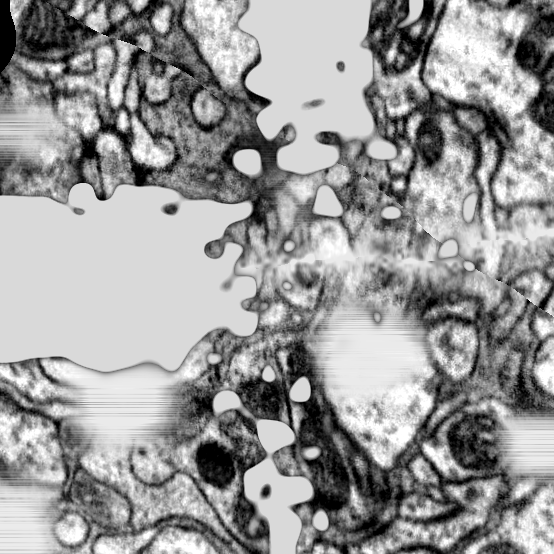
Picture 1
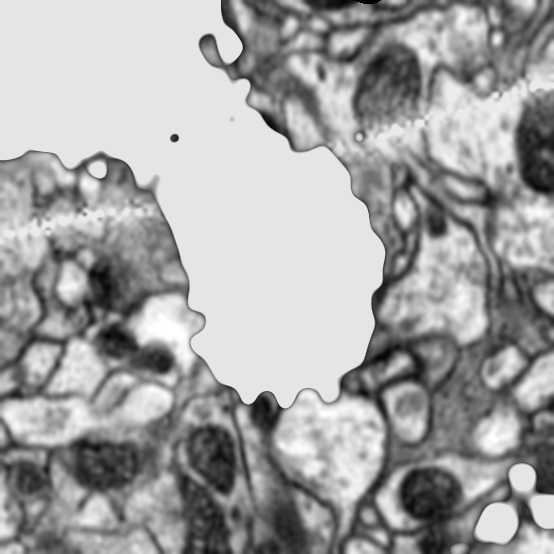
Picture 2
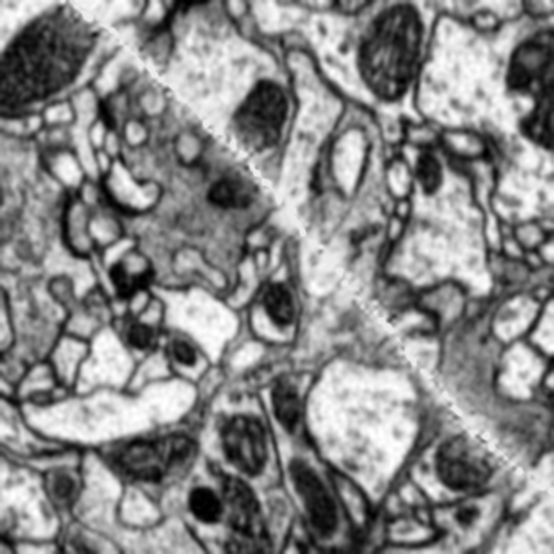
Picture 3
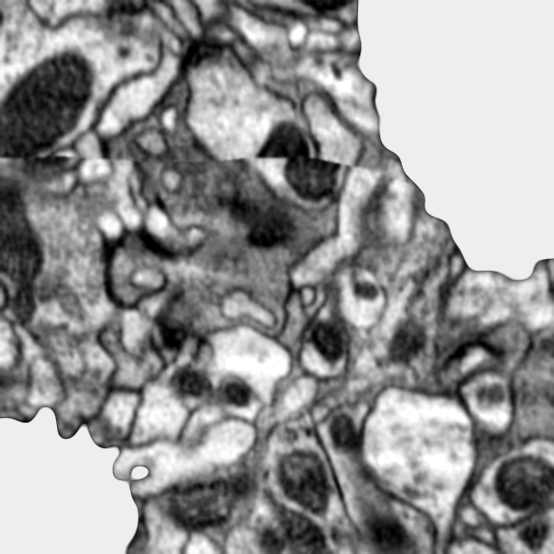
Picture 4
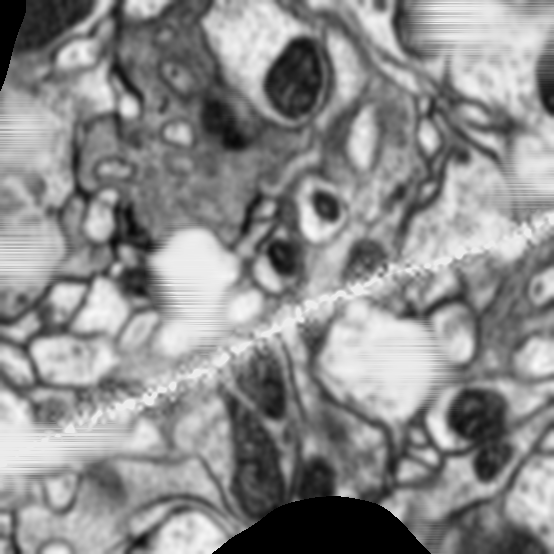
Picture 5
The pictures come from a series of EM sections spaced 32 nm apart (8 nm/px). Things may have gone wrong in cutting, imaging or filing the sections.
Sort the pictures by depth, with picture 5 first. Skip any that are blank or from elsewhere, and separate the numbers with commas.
5, 2, 4, 3, 1

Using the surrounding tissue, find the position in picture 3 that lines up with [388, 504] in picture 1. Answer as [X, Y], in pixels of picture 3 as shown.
[381, 533]

